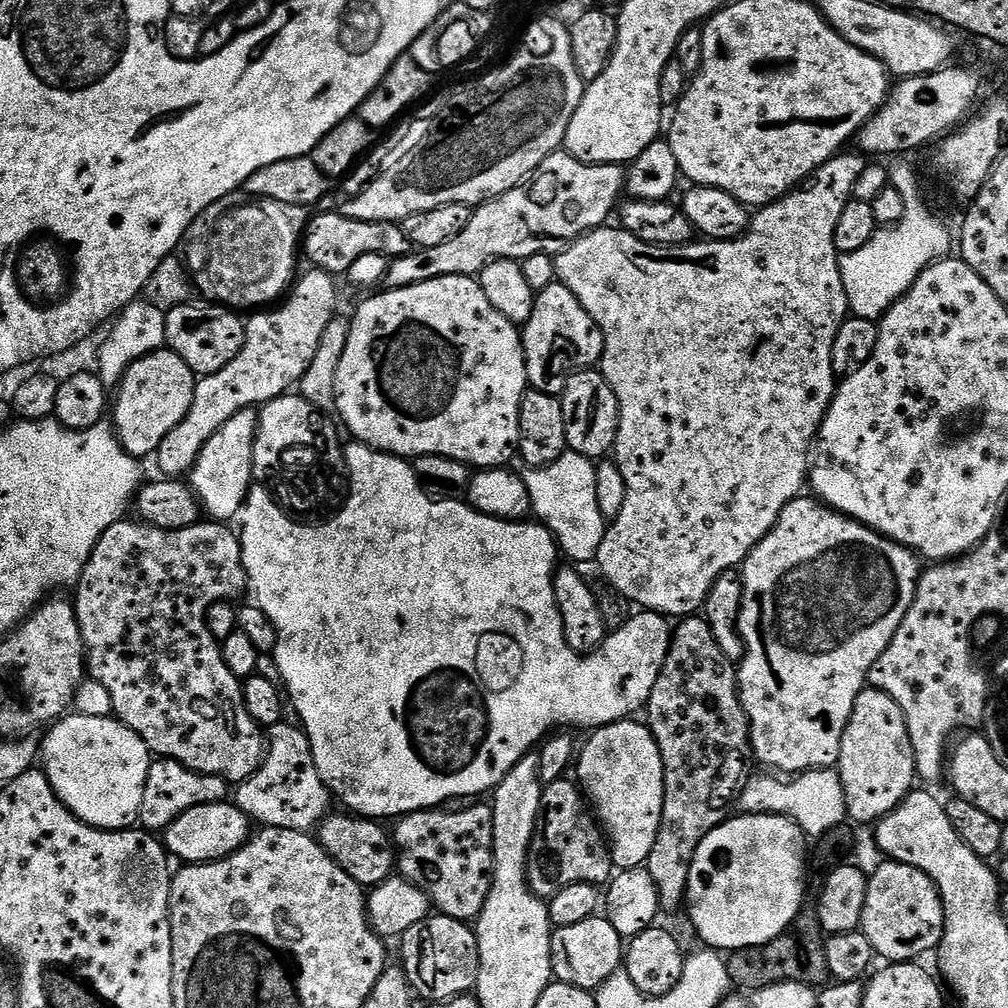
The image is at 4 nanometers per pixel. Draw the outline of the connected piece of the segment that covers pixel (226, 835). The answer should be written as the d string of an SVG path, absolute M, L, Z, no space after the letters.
M232 802L203 804L186 810L162 833L162 843L169 857L180 859L184 864L209 864L211 860L221 860L234 854L250 835L250 819Z

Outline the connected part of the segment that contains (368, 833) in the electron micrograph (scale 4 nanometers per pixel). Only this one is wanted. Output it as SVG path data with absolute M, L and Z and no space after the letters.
M331 813L320 822L316 832L320 844L361 888L371 890L383 880L391 880L396 867L395 849L389 833L386 830L384 832L373 819L342 814Z

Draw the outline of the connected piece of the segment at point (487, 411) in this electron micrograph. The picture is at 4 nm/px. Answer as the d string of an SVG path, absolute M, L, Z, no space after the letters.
M443 276L430 282L418 282L414 286L383 291L362 301L357 306L356 313L351 313L350 338L346 338L346 350L342 354L342 362L338 362L338 374L334 378L336 412L344 419L345 426L356 435L353 437L378 452L389 452L390 455L401 458L445 456L476 470L511 465L512 456L514 460L520 446L520 403L524 393L530 388L521 329L502 318L502 314L498 314L498 310L490 306L486 294L482 294L479 279L471 276Z

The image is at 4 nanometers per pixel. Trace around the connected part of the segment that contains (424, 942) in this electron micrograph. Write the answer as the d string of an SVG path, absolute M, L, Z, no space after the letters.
M429 914L418 926L410 926L406 934L399 937L400 956L405 976L408 978L409 985L421 1001L439 1002L442 1000L453 1000L456 996L469 995L475 989L478 982L478 942L476 941L475 931L465 921L455 920L449 916L439 914Z

